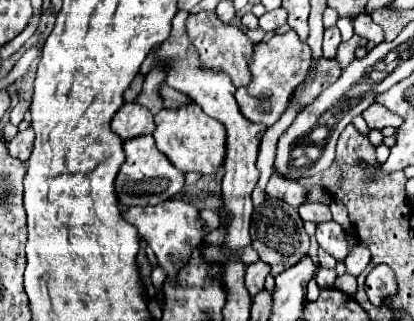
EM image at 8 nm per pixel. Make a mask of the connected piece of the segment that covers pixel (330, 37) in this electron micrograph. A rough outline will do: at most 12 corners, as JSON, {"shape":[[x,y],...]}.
{"shape":[[339,28],[325,30],[323,56],[335,58],[341,44]]}

